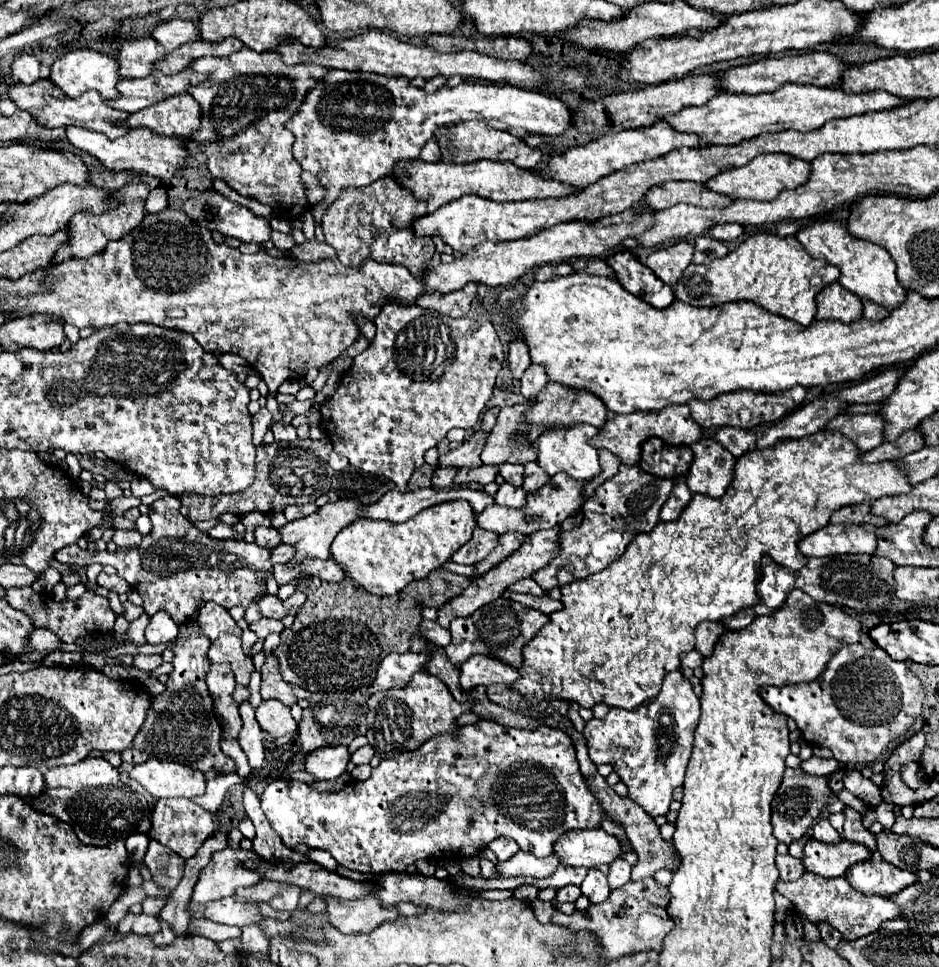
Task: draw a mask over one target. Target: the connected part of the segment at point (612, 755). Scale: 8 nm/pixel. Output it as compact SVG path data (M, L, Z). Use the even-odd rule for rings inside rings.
M674 670L666 676L660 694L654 700L634 710L610 708L606 718L586 722L582 734L590 760L594 764L612 764L630 790L628 798L644 806L644 810L656 818L668 812L674 788L684 784L698 720L700 700L682 672Z

